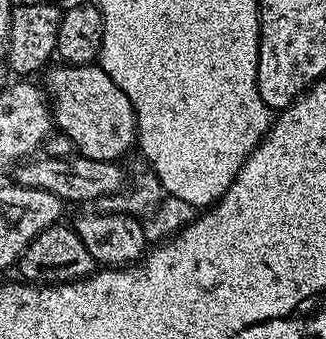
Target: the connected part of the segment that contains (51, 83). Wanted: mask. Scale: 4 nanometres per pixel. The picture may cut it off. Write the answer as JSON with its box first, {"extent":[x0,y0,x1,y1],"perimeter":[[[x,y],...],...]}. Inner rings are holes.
{"extent":[45,63,137,161],"perimeter":[[[98,63],[58,67],[52,67],[46,73],[48,76],[45,83],[54,127],[72,140],[78,155],[98,160],[122,161],[122,156],[137,144],[135,111],[129,98],[125,98],[113,78],[109,78],[109,74],[105,74]]]}

